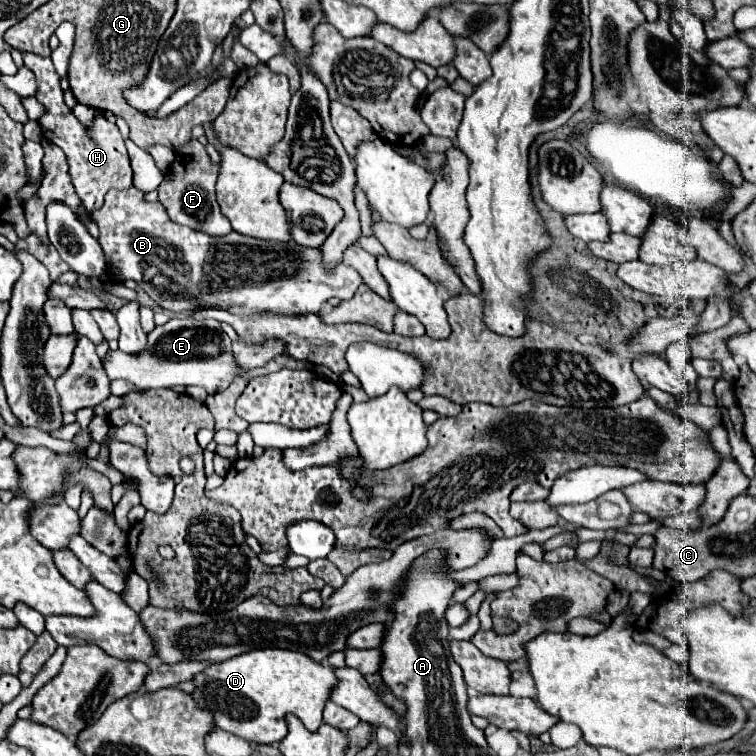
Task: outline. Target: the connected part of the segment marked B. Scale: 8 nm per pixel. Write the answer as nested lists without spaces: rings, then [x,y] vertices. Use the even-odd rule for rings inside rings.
[[[131,186],[129,190],[111,190],[111,192],[107,192],[107,196],[105,196],[105,204],[101,206],[101,208],[97,208],[95,212],[91,212],[91,218],[97,222],[97,226],[99,226],[99,244],[101,244],[101,248],[103,248],[103,252],[105,252],[105,258],[107,258],[107,270],[105,270],[105,274],[99,278],[99,282],[101,282],[101,290],[103,292],[109,292],[109,288],[115,284],[115,282],[119,282],[119,284],[123,284],[125,280],[135,280],[159,306],[163,306],[163,308],[169,308],[169,310],[175,310],[175,312],[189,312],[189,310],[195,310],[195,308],[207,308],[207,306],[211,306],[211,308],[225,308],[225,310],[229,310],[229,312],[235,312],[235,314],[243,314],[243,316],[249,316],[249,314],[261,314],[261,312],[275,312],[275,314],[309,314],[309,312],[319,312],[321,310],[321,304],[323,302],[327,302],[329,298],[339,298],[339,300],[349,300],[353,294],[355,294],[355,290],[357,290],[357,286],[363,282],[361,280],[361,276],[359,276],[359,272],[357,270],[353,270],[351,266],[345,266],[345,264],[335,264],[333,268],[327,268],[325,264],[323,264],[323,250],[321,248],[303,248],[303,246],[299,246],[299,244],[295,244],[293,240],[289,240],[287,244],[279,244],[277,240],[255,240],[253,236],[243,236],[243,234],[239,234],[239,232],[231,232],[231,234],[227,234],[227,236],[223,236],[223,238],[213,238],[213,236],[209,236],[209,234],[203,234],[203,232],[199,232],[199,230],[193,230],[193,228],[187,228],[187,226],[181,226],[181,224],[175,224],[169,216],[167,216],[167,210],[163,208],[163,204],[159,204],[159,202],[147,202],[145,200],[145,192],[141,192],[141,190],[137,190],[135,186]],[[149,268],[153,268],[153,272],[157,274],[157,270],[165,276],[165,282],[153,282],[153,272],[149,270]]]

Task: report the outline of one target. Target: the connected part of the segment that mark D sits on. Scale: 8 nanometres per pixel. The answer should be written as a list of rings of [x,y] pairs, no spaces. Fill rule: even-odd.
[[[263,648],[207,666],[199,676],[193,676],[193,684],[193,700],[199,708],[213,712],[217,728],[247,742],[273,744],[285,738],[285,714],[289,712],[293,712],[311,732],[323,724],[321,712],[329,700],[329,690],[335,686],[335,674],[329,664],[315,662],[301,652]]]

